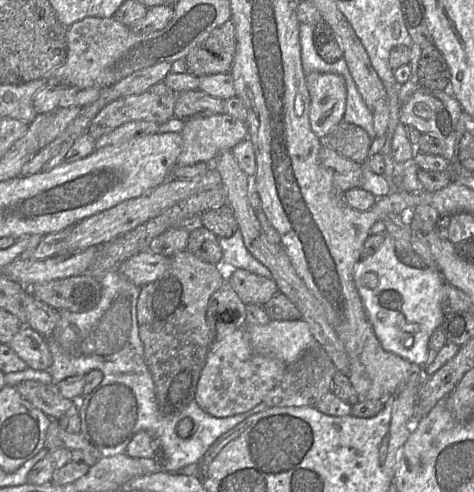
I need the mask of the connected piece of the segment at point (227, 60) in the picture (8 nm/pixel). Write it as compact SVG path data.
M229 19L188 53L182 61L183 66L197 77L228 73L233 65L235 50L236 31Z

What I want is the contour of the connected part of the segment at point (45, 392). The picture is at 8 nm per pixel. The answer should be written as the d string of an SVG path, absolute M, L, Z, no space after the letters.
M27 380L16 387L18 393L35 408L44 412L52 420L61 419L76 402L64 398L55 383L43 384L35 380Z

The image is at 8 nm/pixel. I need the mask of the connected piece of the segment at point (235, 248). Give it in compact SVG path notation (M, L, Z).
M239 230L229 238L219 238L219 244L223 252L221 267L225 272L230 269L244 269L273 279L270 270L248 251Z

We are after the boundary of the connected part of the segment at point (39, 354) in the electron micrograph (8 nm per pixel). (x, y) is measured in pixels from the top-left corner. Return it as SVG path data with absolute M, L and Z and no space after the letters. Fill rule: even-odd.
M23 325L8 345L34 370L49 370L53 363L46 338L28 325Z

